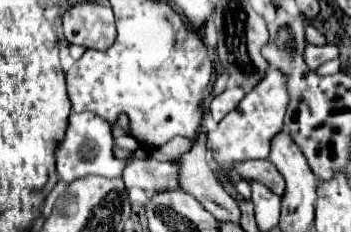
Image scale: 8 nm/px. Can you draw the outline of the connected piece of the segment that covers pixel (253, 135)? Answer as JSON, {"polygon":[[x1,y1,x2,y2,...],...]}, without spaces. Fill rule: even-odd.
{"polygon":[[269,69,267,77,245,95,241,105,237,105,235,111,231,111,215,131,209,133,211,141,211,153,219,167,227,169,231,173,231,179,235,181,235,171,231,169,233,161,247,161,247,159,267,159,271,153,271,141,277,133,283,131,283,117,287,111,289,95,287,95,287,75,279,69]]}

